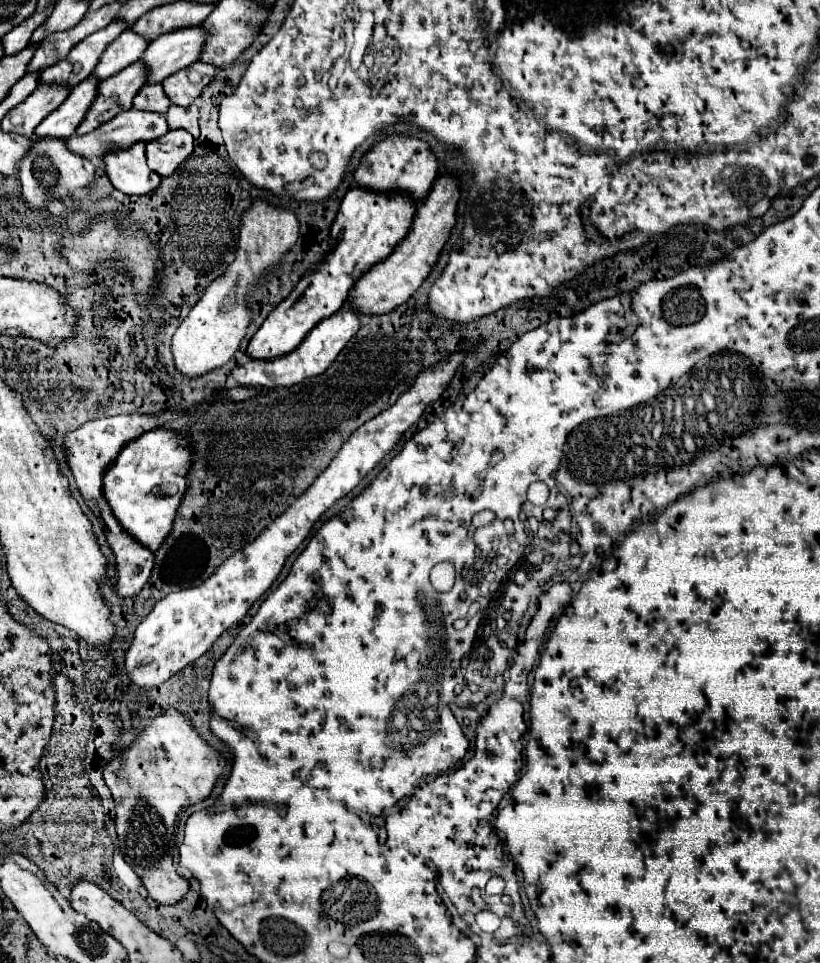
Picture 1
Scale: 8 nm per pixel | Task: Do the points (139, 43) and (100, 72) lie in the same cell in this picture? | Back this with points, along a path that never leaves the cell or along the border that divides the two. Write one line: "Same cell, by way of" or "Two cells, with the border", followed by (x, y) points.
Same cell, by way of (119, 61)

